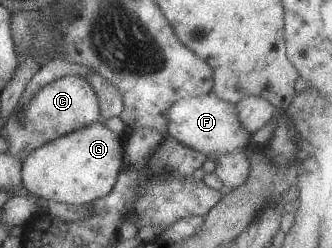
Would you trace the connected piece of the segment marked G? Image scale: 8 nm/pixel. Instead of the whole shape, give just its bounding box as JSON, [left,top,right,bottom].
[20,120,125,205]

